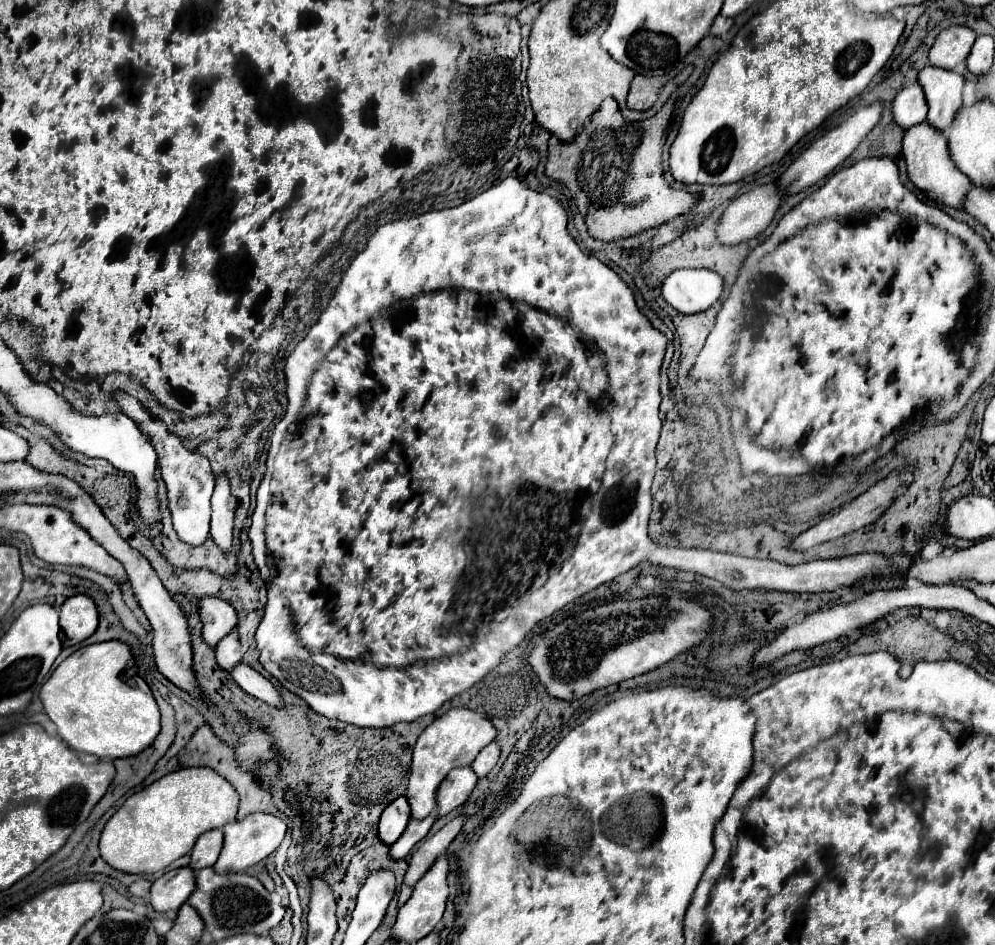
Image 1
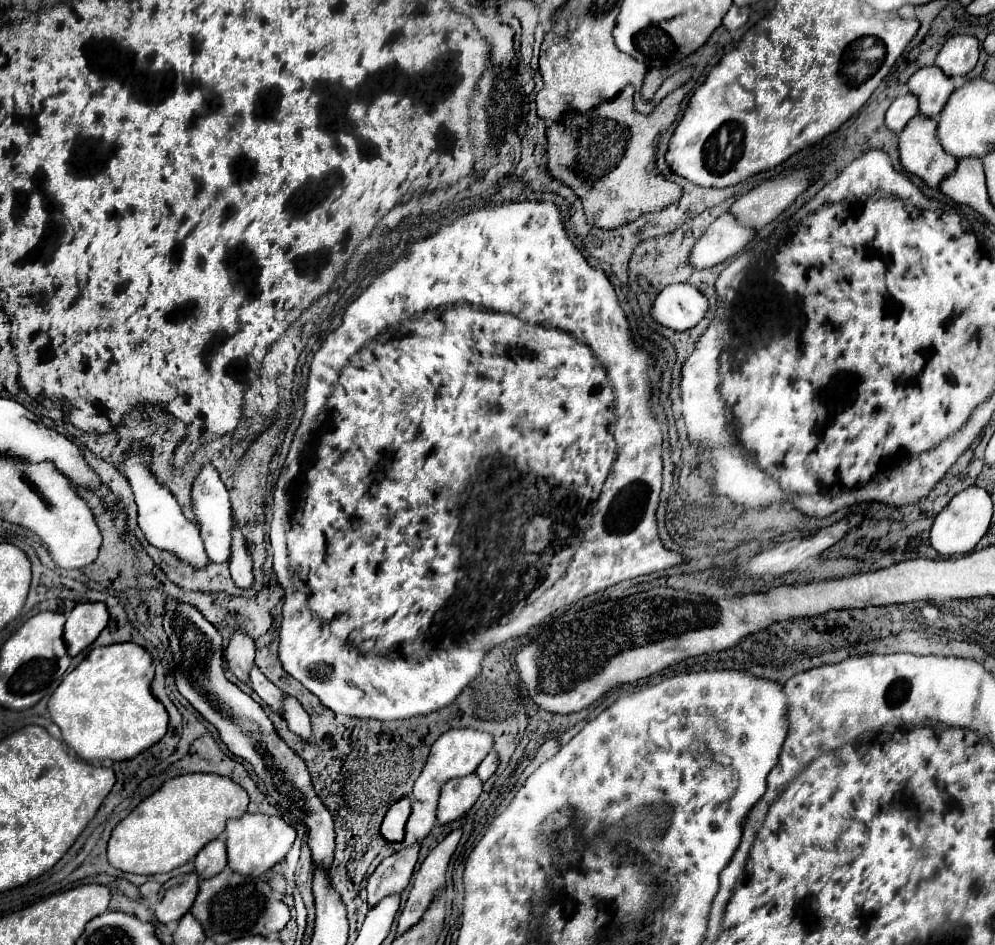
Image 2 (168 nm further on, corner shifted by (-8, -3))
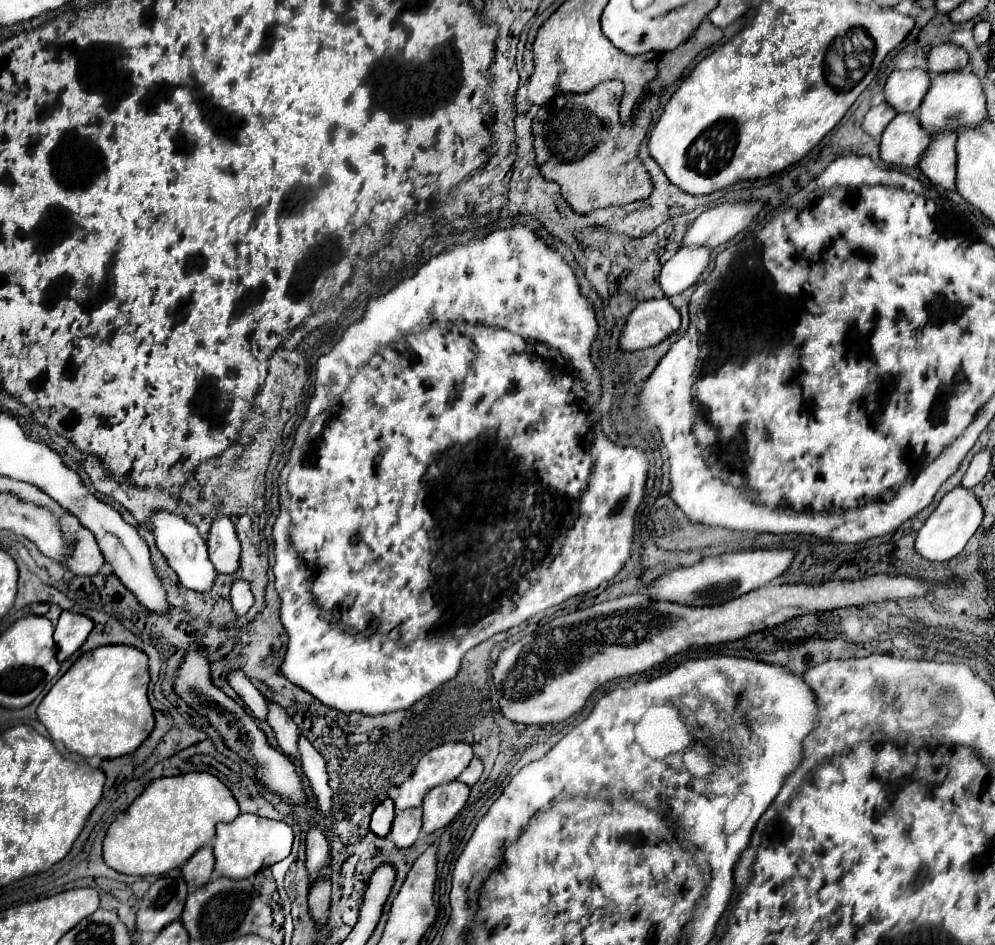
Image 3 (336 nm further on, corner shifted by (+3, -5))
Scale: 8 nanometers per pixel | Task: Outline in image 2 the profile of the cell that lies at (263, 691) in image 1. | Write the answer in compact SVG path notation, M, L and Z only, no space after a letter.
M287 696L285 700L287 700L285 702L285 720L289 724L289 730L301 736L303 740L311 740L313 732L311 732L309 714L303 710L303 706L293 696Z

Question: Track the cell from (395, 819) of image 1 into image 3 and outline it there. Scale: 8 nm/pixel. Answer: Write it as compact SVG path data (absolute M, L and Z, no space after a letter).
M384 800L382 804L378 804L378 808L372 814L370 830L376 832L376 836L384 838L390 832L390 828L392 828L392 820L394 820L394 802L392 800Z

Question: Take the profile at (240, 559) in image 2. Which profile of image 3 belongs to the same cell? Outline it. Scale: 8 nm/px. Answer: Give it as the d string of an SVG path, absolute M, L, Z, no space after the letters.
M236 578L236 580L232 582L232 588L230 588L230 602L232 602L232 608L234 608L236 614L248 612L248 608L254 604L252 592L250 592L250 584L246 584L246 580Z

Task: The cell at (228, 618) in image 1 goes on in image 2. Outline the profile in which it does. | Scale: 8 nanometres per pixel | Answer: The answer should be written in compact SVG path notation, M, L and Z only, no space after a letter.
M233 632L229 646L225 650L225 660L229 670L243 682L249 686L249 672L255 666L255 644L251 642L249 636L245 636L243 632Z

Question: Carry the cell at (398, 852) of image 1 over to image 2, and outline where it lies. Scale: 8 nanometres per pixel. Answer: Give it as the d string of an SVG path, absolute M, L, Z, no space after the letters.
M419 842L391 854L375 868L367 882L369 910L371 906L375 906L375 902L379 902L379 898L385 898L385 894L401 894L407 888L413 868L417 864L417 852Z

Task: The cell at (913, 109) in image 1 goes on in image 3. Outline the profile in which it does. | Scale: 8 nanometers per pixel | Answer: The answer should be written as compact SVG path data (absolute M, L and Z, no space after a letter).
M882 102L882 104L878 104L878 106L872 106L872 108L868 110L866 118L864 118L862 128L864 128L872 138L880 138L882 132L884 132L884 128L892 122L892 118L894 118L896 114L898 114L898 112L896 112L890 104L886 104L886 102Z

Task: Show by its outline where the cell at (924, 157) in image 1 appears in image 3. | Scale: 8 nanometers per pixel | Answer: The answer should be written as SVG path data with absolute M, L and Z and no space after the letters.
M898 114L882 134L880 158L892 166L914 168L930 144L928 132L914 114Z

